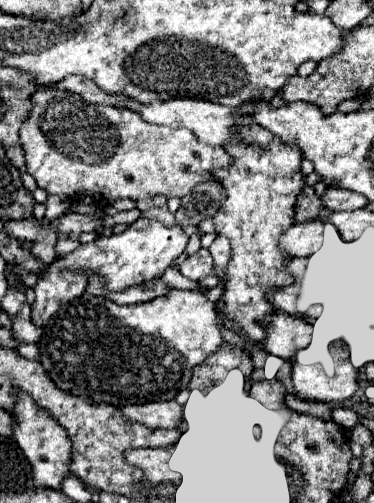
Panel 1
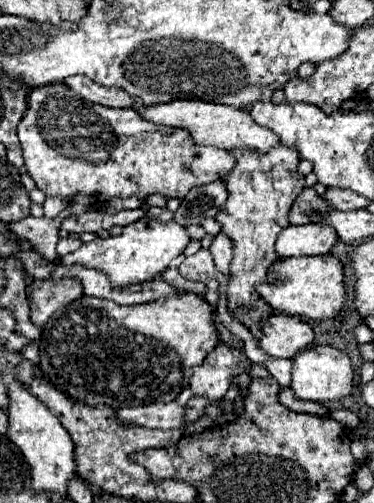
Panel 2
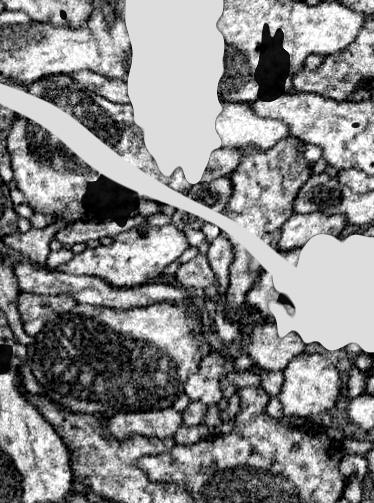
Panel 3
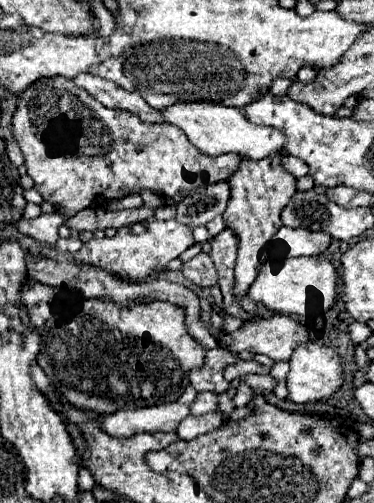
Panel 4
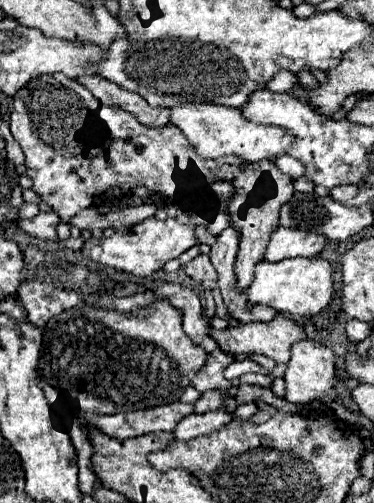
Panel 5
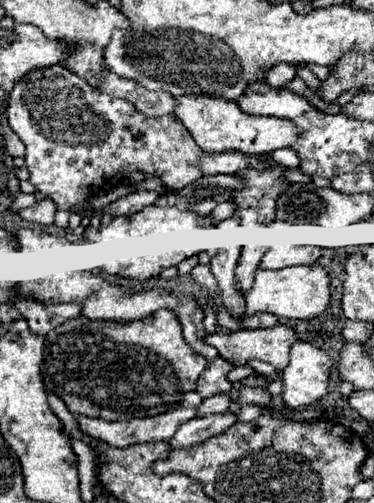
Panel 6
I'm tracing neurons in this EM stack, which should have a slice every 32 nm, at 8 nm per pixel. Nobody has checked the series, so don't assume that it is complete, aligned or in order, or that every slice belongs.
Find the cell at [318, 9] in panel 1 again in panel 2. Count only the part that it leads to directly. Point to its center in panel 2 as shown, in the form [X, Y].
[319, 5]

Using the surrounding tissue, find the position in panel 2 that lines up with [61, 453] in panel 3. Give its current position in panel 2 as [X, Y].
[67, 445]

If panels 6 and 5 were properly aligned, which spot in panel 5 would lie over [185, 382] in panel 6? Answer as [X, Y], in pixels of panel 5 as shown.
[185, 376]

